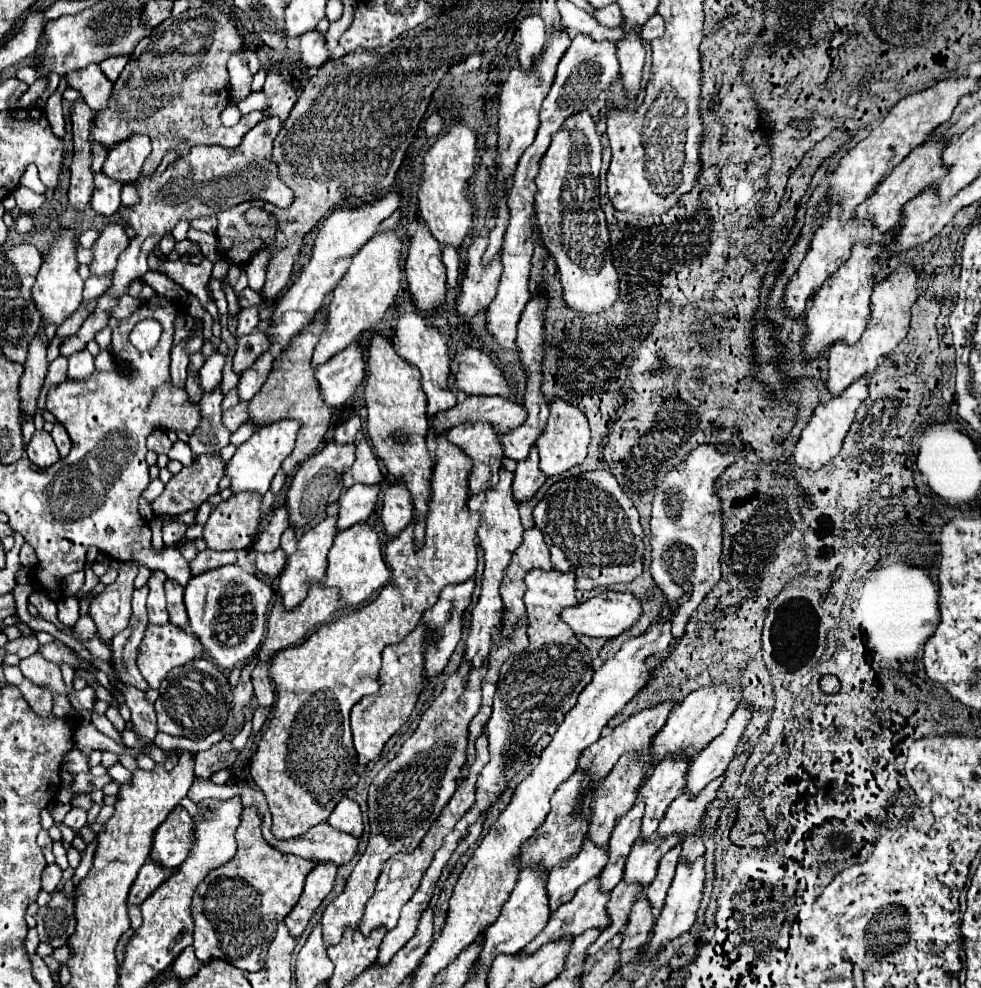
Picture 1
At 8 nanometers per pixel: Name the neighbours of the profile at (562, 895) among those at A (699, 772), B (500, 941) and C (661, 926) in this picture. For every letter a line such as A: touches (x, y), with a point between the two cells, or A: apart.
A: apart
B: touches (546, 895)
C: apart

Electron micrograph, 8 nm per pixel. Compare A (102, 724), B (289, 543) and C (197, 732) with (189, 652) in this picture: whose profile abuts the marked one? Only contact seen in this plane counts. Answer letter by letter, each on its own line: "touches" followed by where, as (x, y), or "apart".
A: apart
B: apart
C: touches (178, 666)

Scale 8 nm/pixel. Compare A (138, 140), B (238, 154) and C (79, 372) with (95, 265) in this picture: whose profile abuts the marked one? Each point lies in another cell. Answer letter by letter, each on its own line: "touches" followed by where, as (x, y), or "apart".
A: apart
B: touches (118, 256)
C: apart

